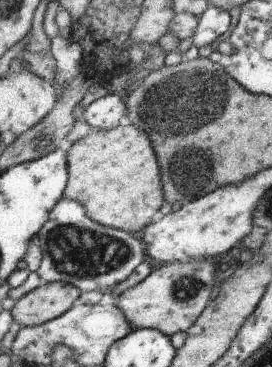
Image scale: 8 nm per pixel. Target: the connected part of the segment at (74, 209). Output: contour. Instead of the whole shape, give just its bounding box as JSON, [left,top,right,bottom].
[37,198,147,293]

